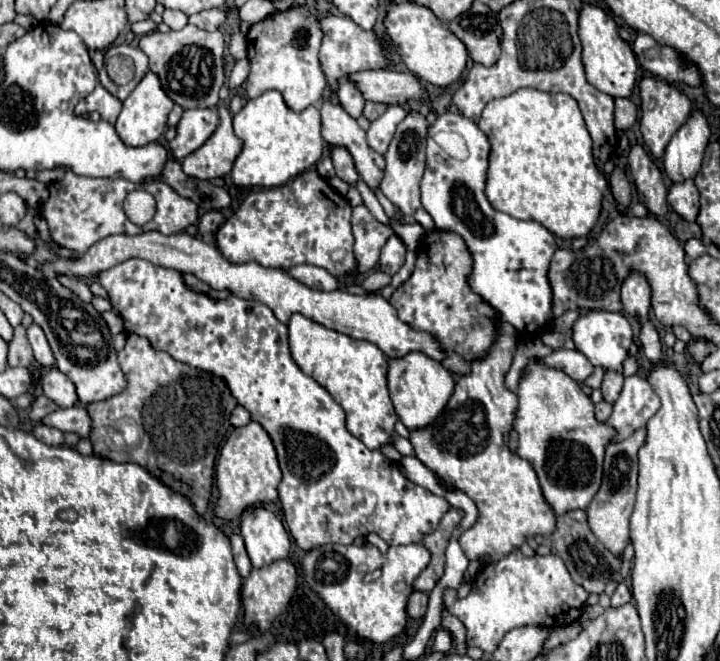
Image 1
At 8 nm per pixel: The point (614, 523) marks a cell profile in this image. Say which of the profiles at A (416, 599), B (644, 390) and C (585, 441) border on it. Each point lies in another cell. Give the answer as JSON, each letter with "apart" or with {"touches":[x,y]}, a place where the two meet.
{"A":"apart","B":{"touches":[629,436]},"C":{"touches":[601,478]}}

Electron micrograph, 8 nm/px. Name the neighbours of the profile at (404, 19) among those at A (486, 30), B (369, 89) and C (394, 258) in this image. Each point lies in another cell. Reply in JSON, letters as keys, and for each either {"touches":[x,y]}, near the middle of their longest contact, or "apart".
{"A":{"touches":[460,40]},"B":{"touches":[413,74]},"C":"apart"}

